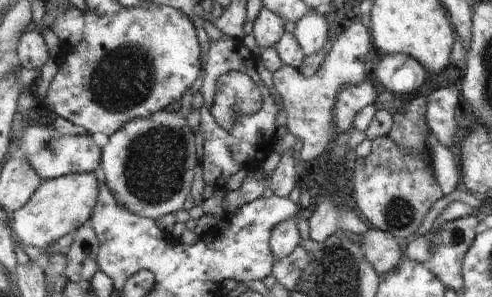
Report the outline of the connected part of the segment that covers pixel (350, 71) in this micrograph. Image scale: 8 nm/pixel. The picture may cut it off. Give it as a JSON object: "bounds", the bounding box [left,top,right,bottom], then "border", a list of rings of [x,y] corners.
{"bounds":[272,22,373,160],"border":[[[353,22],[335,38],[332,48],[326,53],[323,62],[313,75],[303,77],[298,69],[289,65],[281,65],[272,72],[272,86],[285,108],[285,128],[302,144],[295,154],[296,159],[313,160],[328,150],[328,146],[335,140],[336,133],[333,126],[335,96],[341,88],[355,87],[369,77],[369,65],[365,62],[365,55],[371,48],[373,48],[371,34],[368,29],[360,22]]]}

